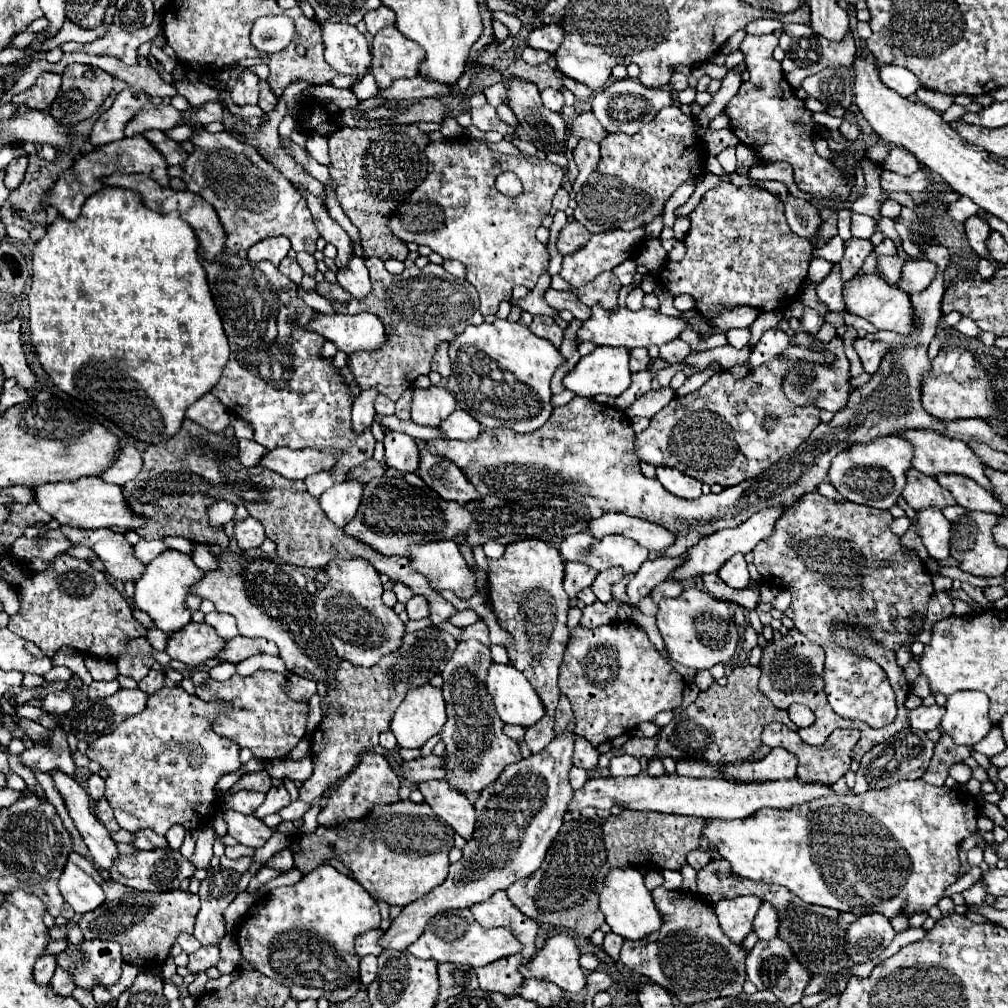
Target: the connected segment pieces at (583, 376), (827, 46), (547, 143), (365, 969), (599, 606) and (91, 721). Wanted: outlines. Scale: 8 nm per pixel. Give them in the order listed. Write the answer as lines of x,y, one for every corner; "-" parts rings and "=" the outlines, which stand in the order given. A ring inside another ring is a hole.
623,346
595,348
563,378
563,386
587,398
597,394
619,396
631,386
629,350
=
791,24
791,26
785,26
785,32
783,36
779,38
779,46
781,50
785,52
785,58
781,62
783,66
783,74
785,74
785,80
797,90
803,82
803,78
815,74
815,72
821,72
825,70
827,66
851,66
855,62
855,56
857,56
857,46
855,46
855,38
851,32
847,32
847,38
839,40
839,42
831,42
827,38
823,38
821,34
815,34
811,30
811,26
805,26
805,24
=
515,78
511,82
509,92
507,92
507,100
509,100
509,106
513,108
515,116
519,118
517,134
521,138
531,140
537,146
537,150
543,150
543,152
557,152
557,154
567,152
565,142
567,142
567,136
569,136
569,126
567,126
567,122
563,120
561,114
555,114
555,112
549,112
547,108
543,108
541,98
539,98
539,88
535,84
525,82
521,78
=
365,956
361,958
361,982
367,986
377,974
377,958
375,956
=
613,598
613,600
609,600
607,604
605,602
595,602
595,604
591,604
591,606
585,606
585,610
583,610
583,616
581,616
581,626
583,628
599,628
599,626
603,626
603,624
607,624
607,622
611,622
611,620
615,620
615,616
617,616
617,610
619,610
619,600
617,598
=
121,688
117,694
105,698
105,700
83,700
83,702
77,702
73,706
73,710
69,710
67,714
63,716
55,716
55,714
47,714
45,710
41,708
35,708
35,706
29,706
29,704
23,704
23,706
15,706
17,714
23,716
23,718
33,718
37,720
41,726
45,726
47,730
55,730
55,726
63,726
63,732
65,734
75,734
79,740
85,740
85,742
93,742
95,738
103,736
103,734
109,734
111,730
115,730
123,720
127,720
129,716
133,714
139,714
147,704
147,696
135,688
135,690
125,690

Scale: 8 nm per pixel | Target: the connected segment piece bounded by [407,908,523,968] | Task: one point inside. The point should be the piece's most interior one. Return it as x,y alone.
454,936

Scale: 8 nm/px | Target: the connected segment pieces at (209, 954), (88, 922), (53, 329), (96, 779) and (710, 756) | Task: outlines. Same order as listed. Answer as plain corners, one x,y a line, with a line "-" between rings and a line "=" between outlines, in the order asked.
201,946
201,950
197,950
195,954
189,956
189,964
187,970
197,974
197,972
205,972
211,966
217,966
221,960
221,952
217,946
=
103,882
101,888
107,896
105,902
99,908
83,914
79,920
79,928
83,930
85,940
99,938
119,942
123,948
123,960
127,964
159,970
169,956
177,936
181,932
193,932
195,916
199,910
197,894
183,890
149,894
141,890
131,890
117,882
=
103,188
87,198
87,202
81,208
79,220
71,222
63,216
57,216
57,220
47,226
47,234
35,244
35,250
33,250
33,278
31,278
31,288
27,294
29,308
31,308
29,328
31,328
31,342
43,370
51,376
51,380
55,382
59,390
85,400
93,410
113,420
129,436
139,438
147,444
165,442
179,430
185,418
185,410
219,382
225,370
225,364
229,360
227,336
223,332
215,302
211,300
209,282
205,278
207,274
197,258
197,248
199,248
199,240
195,238
195,232
177,214
157,214
149,210
143,204
139,192
125,190
125,188
=
91,774
89,784
87,784
87,792
89,792
89,796
91,796
93,802
95,802
95,800
101,798
103,792
105,792
105,780
103,780
99,774
=
739,666
733,668
727,676
727,684
719,686
713,682
705,692
699,692
697,700
685,710
685,718
681,720
681,714
673,716
673,720
659,730
653,738
631,738
625,742
625,746
617,752
607,752
599,756
597,768
607,768
609,760
617,754
629,754
635,758
673,758
679,760
703,760
711,764
727,764
727,762
741,762
759,750
761,744
761,732
763,726
781,720
791,730
797,730
797,726
791,722
787,710
779,710
773,706
771,700
767,700
765,694
759,694
759,666

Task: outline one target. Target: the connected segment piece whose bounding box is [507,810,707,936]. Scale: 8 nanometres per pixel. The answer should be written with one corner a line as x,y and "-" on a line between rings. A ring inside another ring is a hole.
627,810
623,812
623,820
571,820
565,822
547,850
547,858
543,860
541,868
535,870
529,878
517,880
507,888
507,896
511,904
521,910
527,918
539,924
555,924
565,926
579,936
591,936
603,922
603,912
599,910
599,890
607,874
615,868
633,866
639,870
681,870
685,864
685,856
699,846
699,834
707,822
695,816
673,816
661,812
641,812
641,810

